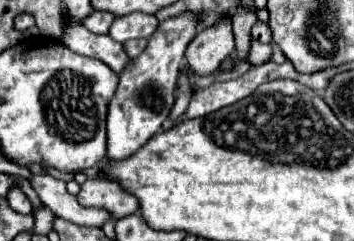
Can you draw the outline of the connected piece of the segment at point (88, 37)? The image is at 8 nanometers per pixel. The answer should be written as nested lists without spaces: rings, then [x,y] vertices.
[[[77,20],[69,22],[69,26],[65,30],[65,36],[61,40],[73,52],[105,62],[115,74],[121,74],[125,70],[125,66],[131,62],[131,58],[127,56],[123,44],[111,40],[111,36],[107,36],[107,34],[99,36],[99,34],[89,32]]]

